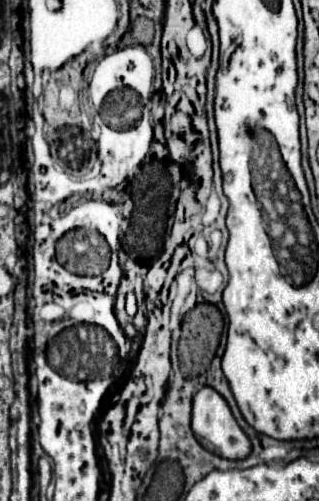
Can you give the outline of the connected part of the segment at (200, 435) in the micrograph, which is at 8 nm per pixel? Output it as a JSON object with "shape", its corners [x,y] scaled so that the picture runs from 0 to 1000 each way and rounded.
{"shape":[[[630,772],[611,784],[611,792],[605,792],[605,832],[599,832],[599,844],[605,844],[611,872],[624,876],[624,884],[649,900],[661,900],[661,904],[674,904],[674,908],[687,908],[699,916],[718,916],[718,920],[749,920],[749,916],[781,912],[787,884],[781,884],[774,868],[762,864],[762,856],[743,848],[737,832],[724,828],[705,796],[674,776]]]}

